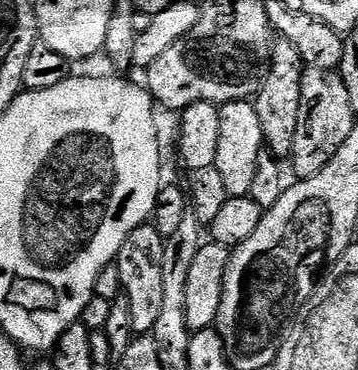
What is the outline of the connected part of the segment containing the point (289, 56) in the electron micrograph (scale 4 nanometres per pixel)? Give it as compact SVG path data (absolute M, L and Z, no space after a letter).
M280 39L272 49L269 71L263 80L263 87L253 97L257 118L261 118L261 134L266 151L277 158L290 157L293 142L297 138L297 114L301 114L301 82L304 71L301 54L297 54L289 41Z

